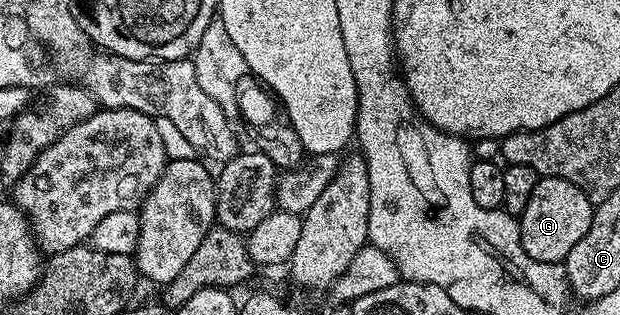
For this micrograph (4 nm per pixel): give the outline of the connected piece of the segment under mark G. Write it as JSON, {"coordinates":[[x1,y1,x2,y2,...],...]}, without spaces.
{"coordinates":[[538,177,535,192,531,192,527,208,523,208,519,215,523,252,527,252,531,260,564,263,571,248,575,248,575,244,587,236,594,209,591,199,579,188,575,188,575,184,562,178]]}

